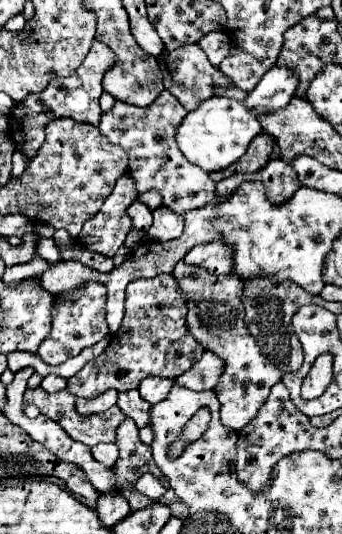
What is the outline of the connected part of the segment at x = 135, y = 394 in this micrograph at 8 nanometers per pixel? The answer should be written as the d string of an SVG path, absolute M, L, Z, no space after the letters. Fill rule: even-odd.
M131 389L127 393L119 393L117 397L117 405L119 409L131 417L135 421L135 425L141 429L147 425L147 409L151 407L151 403L147 403L141 393L137 389Z

